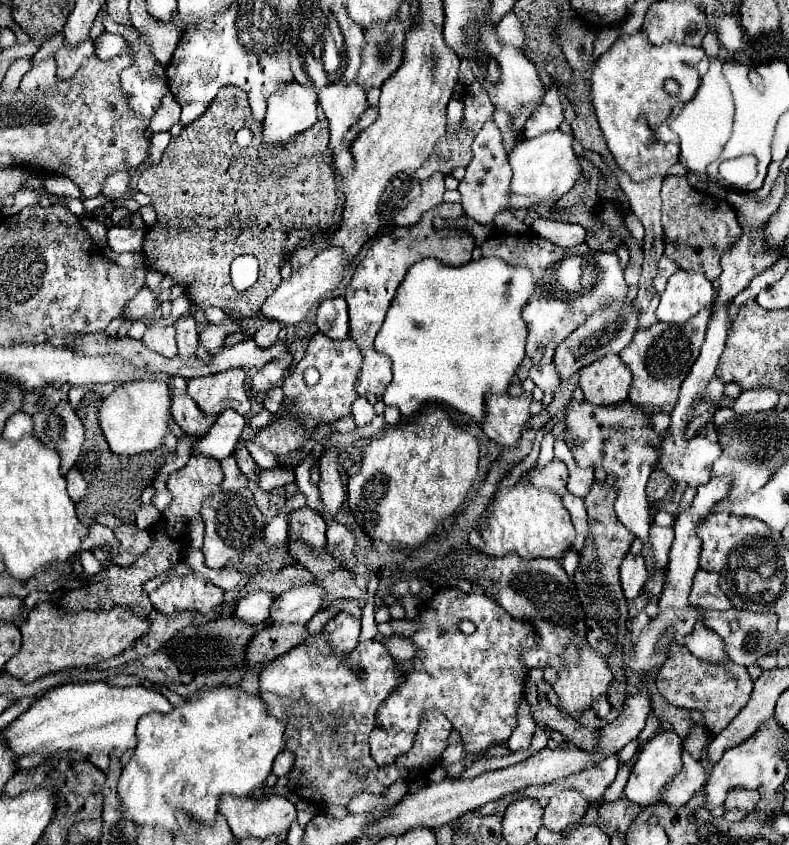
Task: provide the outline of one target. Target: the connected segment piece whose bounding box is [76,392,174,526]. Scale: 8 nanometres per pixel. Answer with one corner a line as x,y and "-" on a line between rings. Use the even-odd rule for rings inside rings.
86,392
84,398
80,400
80,404
76,406
76,414
80,416
84,428
86,428
86,442
82,448
82,456
76,462
76,468
82,472
82,476
88,482
88,494
76,504
76,512
78,518
84,526
92,526
96,514
100,512
110,512
118,518
132,520
136,510
140,508
140,494
146,486
152,484
156,472
160,470
167,461
171,460
174,455
169,452
162,442
160,448
152,450
152,452
144,452
134,456
132,460
128,460
130,456
122,456
122,454
114,454
108,444
106,438
102,436
102,428
98,424
98,392

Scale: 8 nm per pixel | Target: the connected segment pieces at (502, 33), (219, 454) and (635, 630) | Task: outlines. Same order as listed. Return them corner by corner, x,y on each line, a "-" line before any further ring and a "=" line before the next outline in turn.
508,12
498,24
496,24
496,36
504,45
510,45
516,48
522,48
524,45
524,32
522,26
518,22
518,18
514,16
514,12
=
226,410
218,416
216,424
206,432
206,436
198,438
192,448
192,454
210,456
216,460
224,460
234,452
234,446
240,442
240,434
246,420
242,414
234,410
=
640,612
640,614
632,620
632,628
630,628
630,630
632,630
632,644
636,644
636,642
638,642
638,636
640,636
640,634
642,634
642,630
646,628
648,620
650,620
650,618
648,618
648,614
646,614
646,612

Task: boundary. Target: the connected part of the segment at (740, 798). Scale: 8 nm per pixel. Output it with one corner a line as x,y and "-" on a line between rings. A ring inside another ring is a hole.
736,788
736,790
730,790
728,792
728,798
724,802
724,808
726,810
732,810
732,808
738,808
738,810
754,810
754,806
758,804
760,800
760,794
754,792
754,790
744,790
744,788

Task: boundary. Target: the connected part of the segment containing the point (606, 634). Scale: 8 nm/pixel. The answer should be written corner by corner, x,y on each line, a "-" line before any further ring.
594,484
586,500
586,510
590,518
590,536
586,548
580,552
580,566
574,572
576,590
582,602
582,608
586,612
586,626
588,626
588,644
598,652
602,658
608,658
612,650
616,650
624,636
626,636
626,620
628,620
628,608
626,598
620,588
618,568
626,552
630,550
630,544
634,540
634,534
620,524
616,512
614,512
614,500
616,492
606,492
606,486

